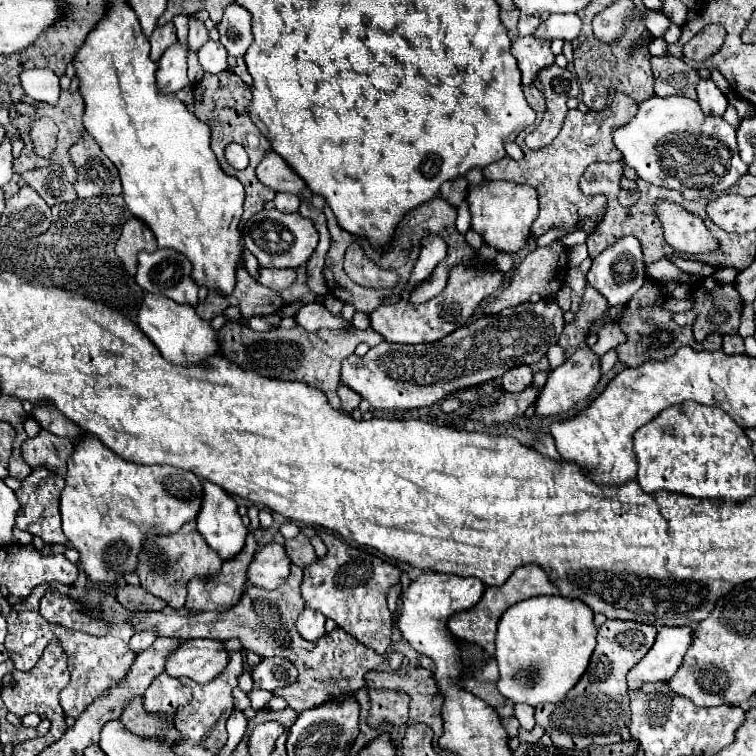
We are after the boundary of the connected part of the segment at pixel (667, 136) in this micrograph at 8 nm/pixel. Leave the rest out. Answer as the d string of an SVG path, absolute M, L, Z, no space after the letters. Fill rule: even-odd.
M652 96L644 100L638 104L636 116L616 128L612 138L616 148L622 152L622 164L630 166L638 178L678 190L686 200L718 198L748 172L748 166L738 156L736 130L720 116L704 116L698 102L684 96ZM702 136L710 136L730 150L728 166L706 166L706 158L702 158ZM690 154L696 156L696 164L700 166L690 166Z

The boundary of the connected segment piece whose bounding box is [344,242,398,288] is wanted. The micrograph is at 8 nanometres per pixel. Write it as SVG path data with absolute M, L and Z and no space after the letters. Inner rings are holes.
M352 242L346 250L346 260L344 260L344 272L362 286L368 288L390 288L398 282L396 272L388 272L378 268L362 250L358 242Z

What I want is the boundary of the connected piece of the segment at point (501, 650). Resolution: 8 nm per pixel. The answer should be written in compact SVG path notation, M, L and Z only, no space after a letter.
M536 596L508 608L498 622L496 660L500 666L498 690L518 704L538 706L558 702L586 672L596 646L594 612L580 600L564 596Z

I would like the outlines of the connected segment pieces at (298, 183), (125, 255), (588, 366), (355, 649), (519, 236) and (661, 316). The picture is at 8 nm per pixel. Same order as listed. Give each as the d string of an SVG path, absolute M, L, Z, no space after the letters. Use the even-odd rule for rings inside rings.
M268 152L262 158L262 162L256 166L256 178L274 192L292 192L298 194L300 200L312 200L312 192L308 190L306 182L276 152Z
M130 218L124 226L122 226L122 234L116 242L116 254L118 258L126 264L126 270L130 276L136 274L136 256L140 250L148 250L154 252L158 248L154 232L138 218Z
M588 346L578 348L564 364L560 364L556 370L548 374L546 386L536 402L536 412L540 416L556 416L556 414L568 412L580 400L588 398L588 394L594 390L598 380L600 380L600 356L594 354Z
M290 564L290 576L280 588L266 592L262 588L248 586L240 602L226 612L198 612L192 616L178 616L178 614L164 614L164 612L138 612L132 618L132 624L136 632L156 626L160 636L178 636L188 640L190 638L218 638L218 640L240 638L246 650L264 656L288 658L300 672L298 684L274 690L274 694L282 696L292 710L302 712L306 708L316 708L328 702L332 696L346 696L360 690L366 682L364 674L376 670L384 658L374 650L366 648L364 644L360 644L358 640L354 640L354 636L350 636L340 628L324 634L316 642L304 640L296 630L296 618L304 610L304 600L300 596L300 582L302 582L302 568Z
M484 180L482 184L468 186L466 202L472 216L470 226L484 238L488 246L494 246L498 252L518 252L522 246L526 246L530 238L530 224L538 216L538 194L534 188L506 180Z
M646 280L646 284L632 296L632 300L628 302L622 320L618 322L620 328L628 334L628 340L624 344L620 344L618 350L618 358L626 364L626 366L640 366L646 360L664 360L668 356L672 356L680 346L692 346L692 348L700 348L702 344L698 344L692 336L692 326L678 326L672 320L672 312L662 308L664 302L664 294L660 290L660 284Z

